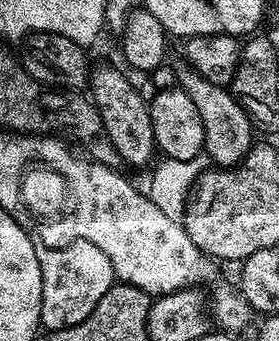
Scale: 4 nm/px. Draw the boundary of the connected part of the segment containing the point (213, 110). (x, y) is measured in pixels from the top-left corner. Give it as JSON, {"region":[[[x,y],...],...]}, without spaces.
{"region":[[[183,61],[182,64],[179,62],[176,70],[177,86],[186,91],[188,97],[192,97],[192,105],[196,105],[196,110],[200,112],[200,121],[204,121],[204,137],[206,138],[204,151],[210,155],[211,164],[230,167],[238,163],[249,153],[252,146],[250,116],[223,84],[208,81],[201,75],[198,68],[189,62]]]}

